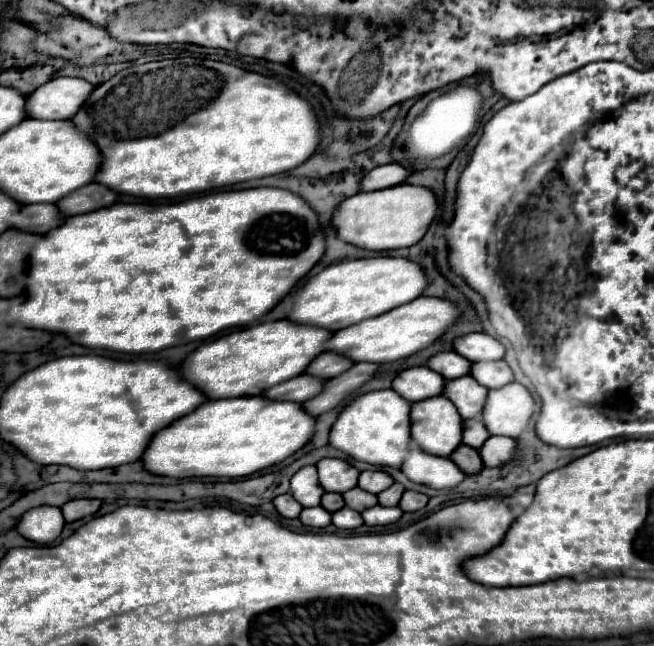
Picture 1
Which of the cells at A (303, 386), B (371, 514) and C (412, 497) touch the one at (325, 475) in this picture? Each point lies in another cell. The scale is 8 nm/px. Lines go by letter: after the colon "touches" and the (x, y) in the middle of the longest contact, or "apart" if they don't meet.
A: apart
B: apart
C: apart

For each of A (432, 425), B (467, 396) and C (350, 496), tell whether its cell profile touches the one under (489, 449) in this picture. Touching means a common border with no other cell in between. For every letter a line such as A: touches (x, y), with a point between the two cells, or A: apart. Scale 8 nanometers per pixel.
A: apart
B: apart
C: apart

